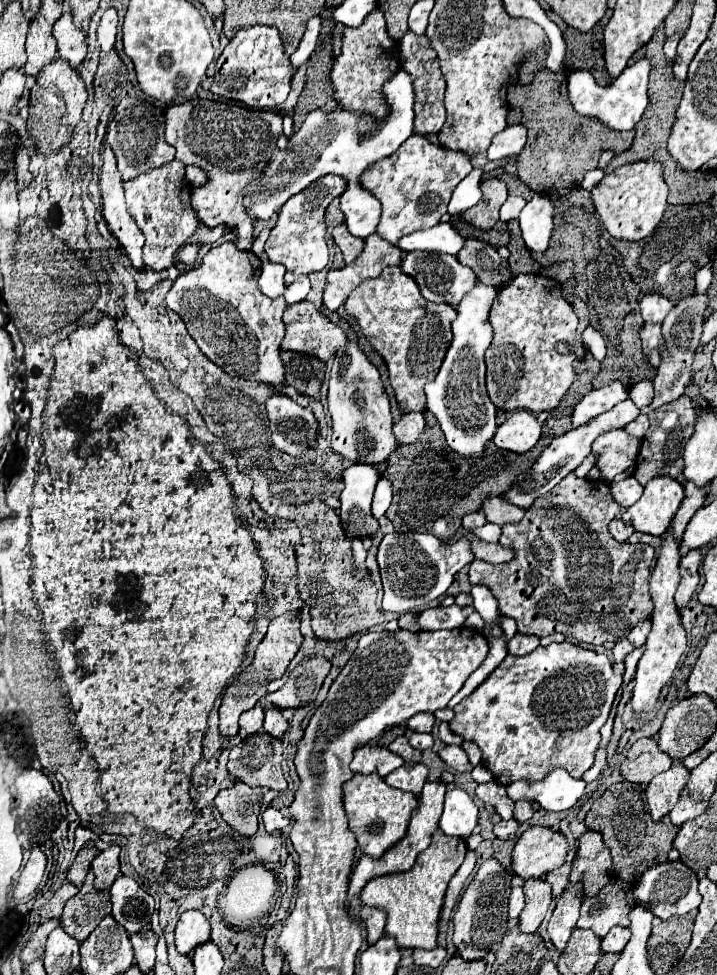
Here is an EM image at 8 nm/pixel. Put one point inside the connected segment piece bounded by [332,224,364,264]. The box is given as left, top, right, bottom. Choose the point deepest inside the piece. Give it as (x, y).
(351, 246)

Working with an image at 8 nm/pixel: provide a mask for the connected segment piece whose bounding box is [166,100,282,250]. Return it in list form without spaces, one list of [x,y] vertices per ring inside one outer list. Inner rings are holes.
[[[190,100],[172,104],[166,110],[166,142],[176,148],[176,160],[196,164],[208,172],[210,182],[192,188],[192,208],[202,224],[214,228],[226,224],[236,230],[236,246],[252,248],[252,218],[244,210],[244,188],[268,166],[270,156],[282,136],[282,116],[272,110],[252,110],[234,102]]]

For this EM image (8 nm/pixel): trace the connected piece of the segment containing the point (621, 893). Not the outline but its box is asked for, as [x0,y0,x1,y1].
[578,880,636,936]

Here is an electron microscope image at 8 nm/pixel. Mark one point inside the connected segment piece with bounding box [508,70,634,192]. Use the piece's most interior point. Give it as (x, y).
(562, 146)

